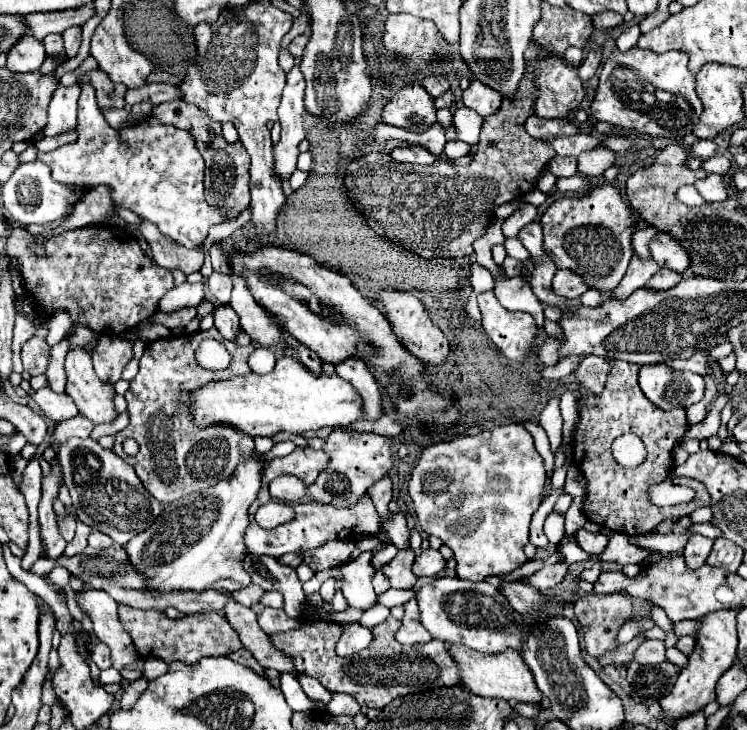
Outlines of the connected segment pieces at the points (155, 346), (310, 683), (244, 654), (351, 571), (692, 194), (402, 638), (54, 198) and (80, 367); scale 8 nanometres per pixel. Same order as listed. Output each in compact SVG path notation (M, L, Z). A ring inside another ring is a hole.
M210 328L206 332L170 336L170 338L162 338L162 340L148 344L140 358L140 370L136 378L130 382L130 388L126 392L130 426L116 434L114 452L122 460L126 460L130 466L134 466L146 490L162 504L174 502L182 496L202 492L218 484L222 478L228 478L238 464L254 456L254 440L248 434L228 428L228 426L222 426L222 428L208 426L206 430L200 430L188 418L188 412L186 412L188 392L214 380L214 372L202 370L194 354L198 344L208 336L222 342L232 356L230 366L222 370L226 378L242 376L250 372L248 356L254 352L254 346L252 344L236 346L224 340L216 328ZM126 438L134 438L138 442L140 450L136 456L128 456L122 450L122 442Z
M302 674L302 678L300 678L298 682L302 684L302 690L304 690L310 698L314 698L314 700L322 700L324 704L328 704L328 702L332 700L332 692L326 690L316 678L310 678L310 676Z
M242 648L242 650L238 650L238 652L234 652L234 654L230 654L228 658L232 658L234 662L240 662L240 664L244 664L244 666L250 666L258 676L264 676L266 678L266 674L264 674L264 668L252 658L252 654L246 650L246 648Z
M362 552L358 558L344 562L342 566L315 572L314 576L303 584L306 596L319 591L320 584L327 578L340 578L342 580L342 594L348 602L348 606L358 610L368 610L376 604L378 596L372 588L372 578L376 570L370 564L372 554Z
M682 186L682 188L678 190L678 198L680 198L684 204L688 204L688 206L700 206L700 204L704 204L704 198L696 192L694 186Z
M410 600L404 604L404 620L402 620L402 628L398 630L396 638L402 644L422 644L422 642L430 642L432 636L430 632L426 632L426 628L422 628L420 620L418 620L418 604L416 600Z
M26 162L20 164L16 168L16 172L10 176L10 180L6 180L2 184L2 202L4 208L8 212L8 216L22 224L48 224L54 222L62 216L68 216L74 206L84 198L86 188L82 186L68 186L68 184L58 184L52 176L50 176L50 168L46 168L46 164L42 162Z
M76 348L66 356L66 394L70 394L82 416L92 420L92 424L114 422L118 412L114 408L114 386L98 380L92 370L90 352Z

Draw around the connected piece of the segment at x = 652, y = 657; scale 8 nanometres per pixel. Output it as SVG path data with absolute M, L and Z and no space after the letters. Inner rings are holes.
M644 640L640 644L640 648L636 650L636 656L634 656L636 662L640 664L660 664L660 662L666 662L666 646L664 646L664 640Z

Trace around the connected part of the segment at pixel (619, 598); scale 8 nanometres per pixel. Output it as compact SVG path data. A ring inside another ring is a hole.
M584 594L580 596L576 602L576 620L580 626L580 634L586 642L586 652L594 658L602 656L604 652L616 648L616 634L618 628L622 626L622 622L626 618L632 618L632 604L630 604L630 596L626 594Z

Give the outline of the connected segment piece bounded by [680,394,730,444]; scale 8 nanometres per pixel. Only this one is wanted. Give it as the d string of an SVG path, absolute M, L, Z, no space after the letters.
M720 394L720 396L714 400L714 404L712 404L712 408L708 410L706 418L702 420L702 424L694 424L694 426L690 426L690 428L686 430L686 434L682 436L680 444L686 442L688 438L704 440L704 438L710 438L710 436L718 434L718 430L720 430L720 412L722 412L722 408L728 404L728 400L730 400L728 394Z

